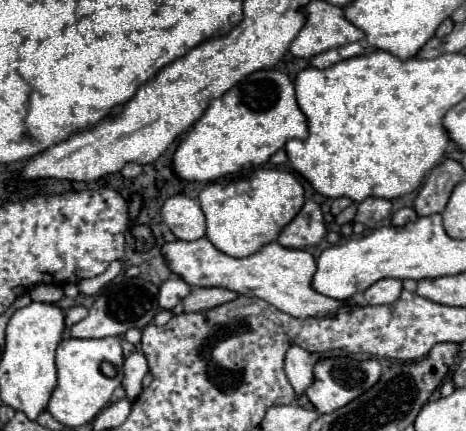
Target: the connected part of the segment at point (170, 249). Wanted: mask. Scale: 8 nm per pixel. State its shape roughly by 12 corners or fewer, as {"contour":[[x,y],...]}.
{"contour":[[208,238],[166,242],[190,288],[226,288],[294,318],[352,302],[310,288],[316,260],[278,242],[246,258]]}

